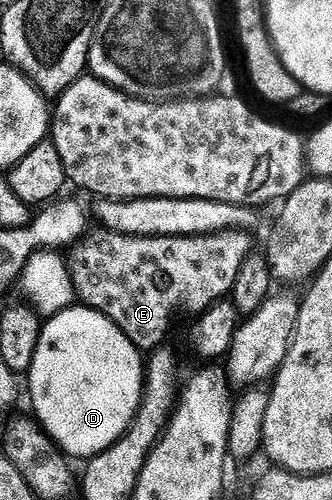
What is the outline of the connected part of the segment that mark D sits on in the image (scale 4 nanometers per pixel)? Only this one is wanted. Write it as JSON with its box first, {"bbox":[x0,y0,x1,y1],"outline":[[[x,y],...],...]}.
{"bbox":[27,306,146,457],"outline":[[[84,306],[66,308],[44,321],[39,346],[35,350],[35,362],[27,373],[29,396],[37,411],[35,419],[54,444],[70,457],[97,456],[116,444],[136,418],[141,393],[145,391],[146,371],[142,353],[130,342],[127,334],[123,334],[123,330],[119,330],[119,326],[111,323],[104,314]]]}

